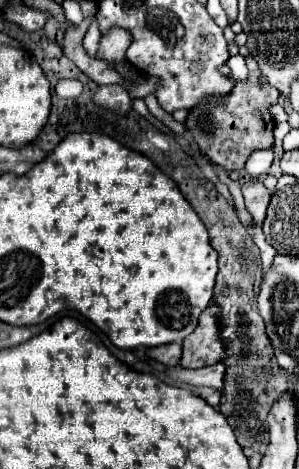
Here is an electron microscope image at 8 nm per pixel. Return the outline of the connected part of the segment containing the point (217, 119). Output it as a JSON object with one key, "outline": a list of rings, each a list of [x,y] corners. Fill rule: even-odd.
{"outline":[[[247,56],[247,68],[249,68],[249,80],[247,82],[235,82],[233,92],[229,94],[229,100],[221,104],[219,100],[205,100],[205,104],[199,104],[197,108],[191,108],[191,114],[187,118],[187,130],[193,134],[199,150],[217,166],[231,170],[243,170],[247,158],[251,152],[259,148],[269,148],[273,144],[273,128],[275,122],[269,114],[269,104],[275,104],[279,98],[279,92],[275,88],[261,88],[257,84],[257,78],[261,70],[257,68],[257,62],[253,56]]]}

